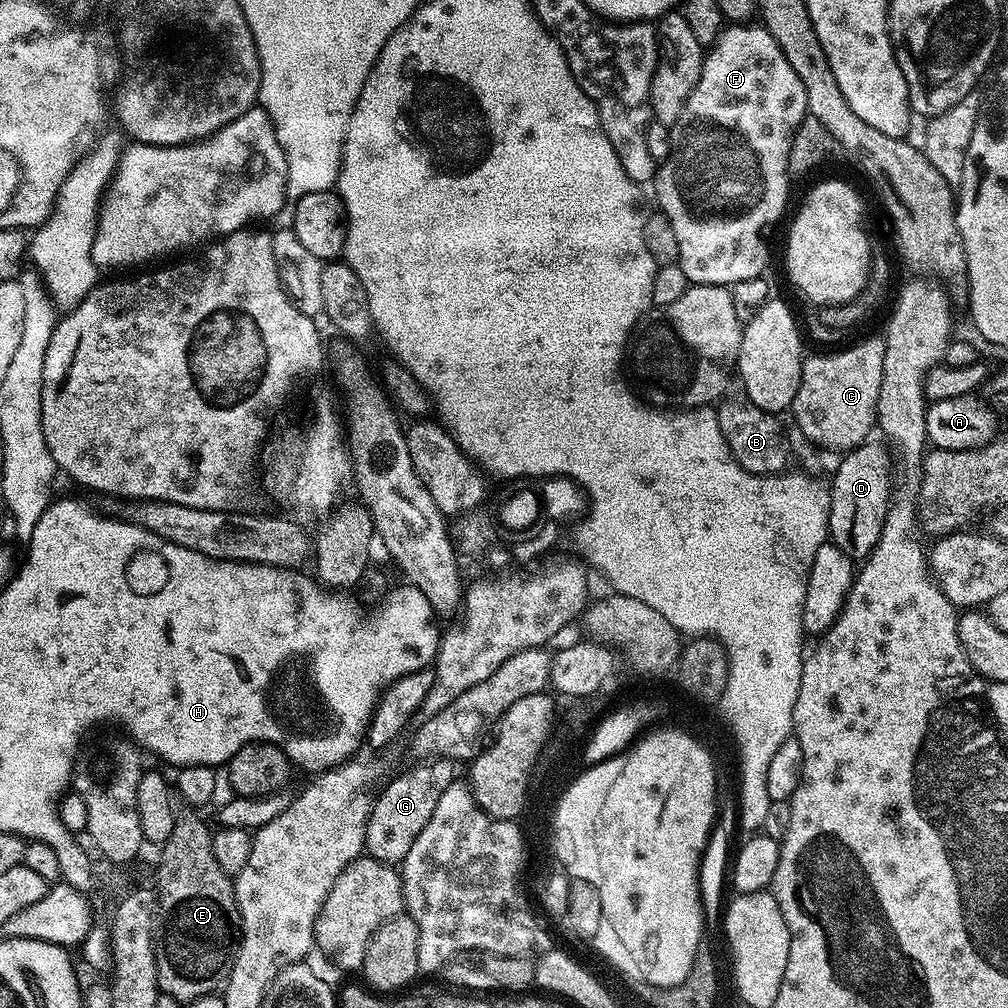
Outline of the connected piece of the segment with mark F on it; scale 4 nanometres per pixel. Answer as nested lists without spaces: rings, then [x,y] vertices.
[[[732,22],[721,32],[716,43],[707,49],[702,74],[698,78],[698,86],[694,86],[694,94],[686,102],[682,114],[676,124],[671,125],[672,149],[670,158],[666,158],[656,169],[656,200],[659,211],[666,213],[670,218],[670,226],[674,226],[674,234],[678,238],[679,266],[682,274],[686,274],[689,285],[694,284],[722,284],[731,286],[738,282],[746,282],[746,278],[764,276],[764,267],[768,264],[768,244],[764,241],[764,231],[779,218],[788,204],[788,155],[792,149],[792,139],[798,126],[808,115],[806,90],[802,90],[802,82],[798,82],[798,74],[786,62],[786,54],[778,50],[778,42],[770,38],[768,29],[757,26],[752,22]]]

